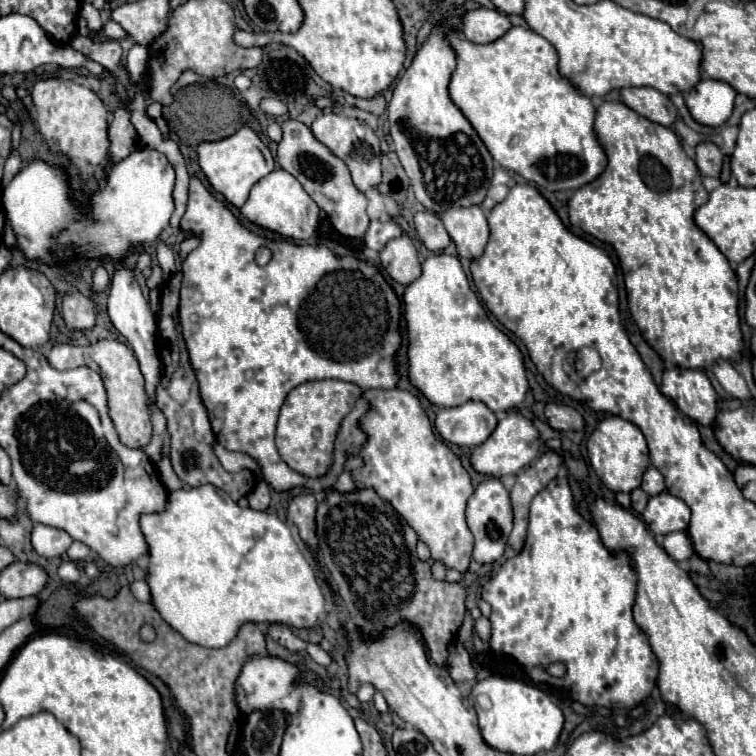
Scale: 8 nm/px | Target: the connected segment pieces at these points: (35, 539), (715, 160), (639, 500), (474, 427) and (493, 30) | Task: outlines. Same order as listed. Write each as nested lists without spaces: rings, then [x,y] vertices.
[[[37,523],[31,529],[31,545],[41,557],[61,557],[67,553],[71,543],[73,543],[71,535],[61,529],[47,527],[41,523]]]
[[[711,141],[697,143],[697,147],[695,147],[695,163],[697,163],[697,167],[699,167],[699,171],[703,175],[719,177],[721,161],[723,161],[723,155],[721,155],[721,151],[719,151],[719,147],[715,143],[711,143]]]
[[[635,489],[635,491],[631,493],[631,509],[641,515],[643,509],[645,509],[645,505],[647,505],[647,499],[649,499],[649,495],[645,495],[645,491]]]
[[[467,401],[459,407],[441,409],[435,419],[435,429],[443,441],[459,447],[481,445],[495,429],[497,419],[493,411],[481,401]]]
[[[489,7],[469,9],[461,19],[461,33],[473,43],[491,43],[499,39],[509,27],[509,17]]]

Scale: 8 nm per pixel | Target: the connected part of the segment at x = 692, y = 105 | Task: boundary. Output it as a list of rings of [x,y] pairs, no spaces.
[[[701,79],[691,91],[685,93],[685,103],[699,123],[717,127],[731,117],[735,95],[737,91],[725,81]]]

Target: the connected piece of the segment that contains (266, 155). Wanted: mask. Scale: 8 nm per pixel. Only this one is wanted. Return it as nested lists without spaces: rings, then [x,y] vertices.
[[[241,127],[241,131],[233,133],[229,139],[221,139],[217,143],[199,143],[197,163],[209,185],[235,207],[241,207],[249,197],[249,189],[261,177],[265,177],[275,169],[273,155],[251,127]]]

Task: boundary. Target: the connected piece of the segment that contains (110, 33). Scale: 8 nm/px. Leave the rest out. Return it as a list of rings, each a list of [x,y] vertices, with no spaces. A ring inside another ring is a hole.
[[[107,21],[107,25],[103,25],[103,29],[97,33],[101,37],[109,37],[109,39],[127,39],[129,35],[125,35],[125,31],[121,31],[121,25],[119,23],[113,23],[113,21]]]

